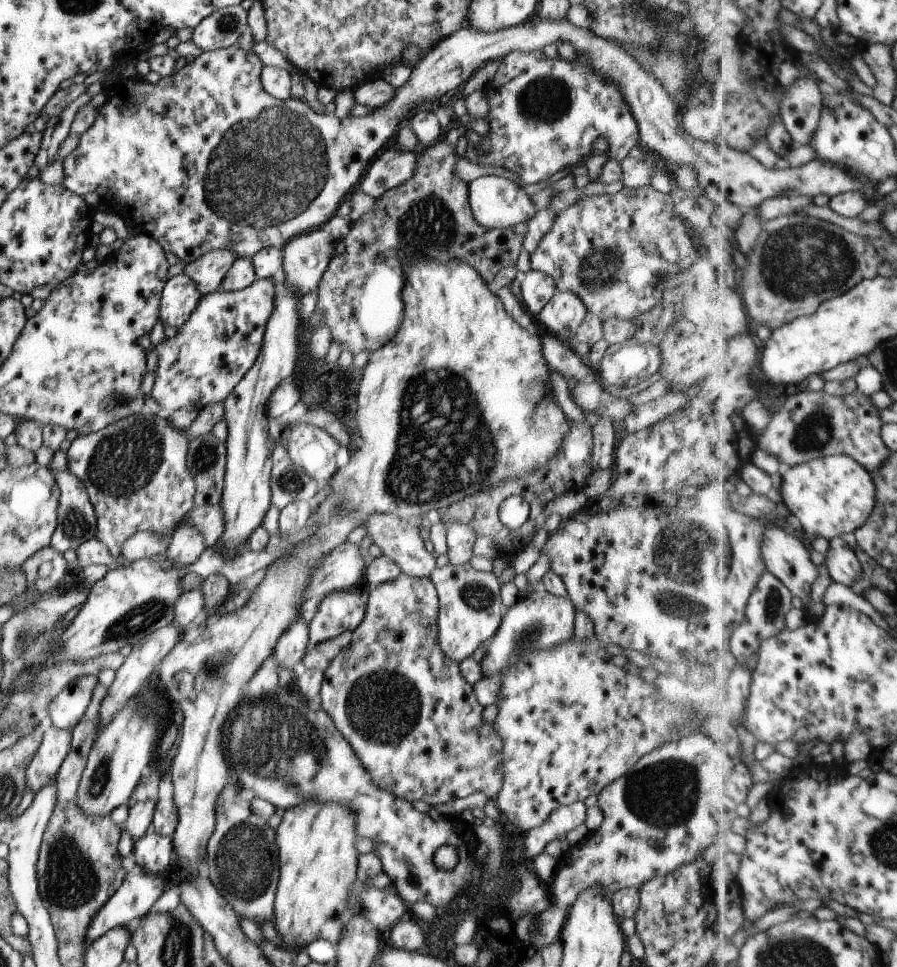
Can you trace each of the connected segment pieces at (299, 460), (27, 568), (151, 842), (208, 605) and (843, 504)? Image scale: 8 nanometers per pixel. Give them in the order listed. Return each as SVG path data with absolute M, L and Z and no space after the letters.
M299 423L286 432L286 446L282 454L300 466L318 485L324 485L336 468L336 452L340 444L324 429Z
M50 545L32 554L22 566L27 578L24 598L34 598L36 594L52 590L58 583L67 580L67 569L63 554Z
M152 829L147 831L144 838L135 841L132 854L138 866L157 875L169 869L177 859L173 837L158 834Z
M216 573L206 577L200 589L204 594L204 610L200 621L202 623L215 619L218 608L229 606L229 592L231 583L224 574Z
M828 455L795 465L786 472L783 477L783 498L794 521L800 521L803 529L816 537L832 541L848 532L856 534L869 522L877 508L877 484L872 472L851 455Z

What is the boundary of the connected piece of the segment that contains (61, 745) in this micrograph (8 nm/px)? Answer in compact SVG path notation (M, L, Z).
M46 724L43 739L26 771L27 788L36 793L58 774L70 752L71 731Z

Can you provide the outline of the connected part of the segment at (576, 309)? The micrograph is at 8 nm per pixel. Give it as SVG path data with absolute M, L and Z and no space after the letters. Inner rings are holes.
M556 291L539 313L538 322L542 322L551 334L567 343L573 342L573 332L582 324L587 308L576 294Z

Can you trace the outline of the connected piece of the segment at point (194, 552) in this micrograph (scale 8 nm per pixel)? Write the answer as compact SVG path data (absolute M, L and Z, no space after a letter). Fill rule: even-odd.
M182 524L167 540L164 560L169 565L189 566L200 558L205 549L204 536L198 534L198 530L194 526Z

